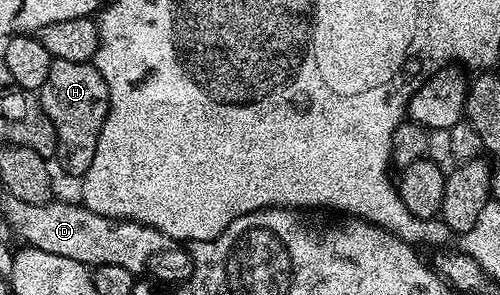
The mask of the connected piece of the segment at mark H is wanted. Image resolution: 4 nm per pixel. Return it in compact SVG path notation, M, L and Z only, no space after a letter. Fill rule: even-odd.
M53 60L46 83L38 90L38 100L44 114L56 128L55 160L68 173L82 175L94 159L98 135L108 118L108 88L106 79L96 70L95 64Z

